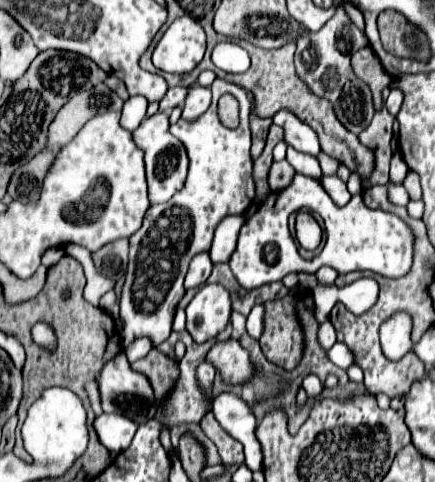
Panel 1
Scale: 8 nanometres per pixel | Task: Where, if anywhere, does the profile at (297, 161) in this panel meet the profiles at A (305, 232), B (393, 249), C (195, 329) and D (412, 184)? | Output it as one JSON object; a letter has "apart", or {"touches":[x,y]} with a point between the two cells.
{"A":"apart","B":{"touches":[308,175]},"C":"apart","D":"apart"}

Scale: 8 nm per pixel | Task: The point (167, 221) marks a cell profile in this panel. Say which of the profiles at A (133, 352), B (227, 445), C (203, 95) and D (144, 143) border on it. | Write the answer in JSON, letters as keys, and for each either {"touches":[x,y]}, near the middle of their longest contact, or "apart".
{"A":{"touches":[139,338]},"B":"apart","C":{"touches":[204,111]},"D":{"touches":[187,170]}}

